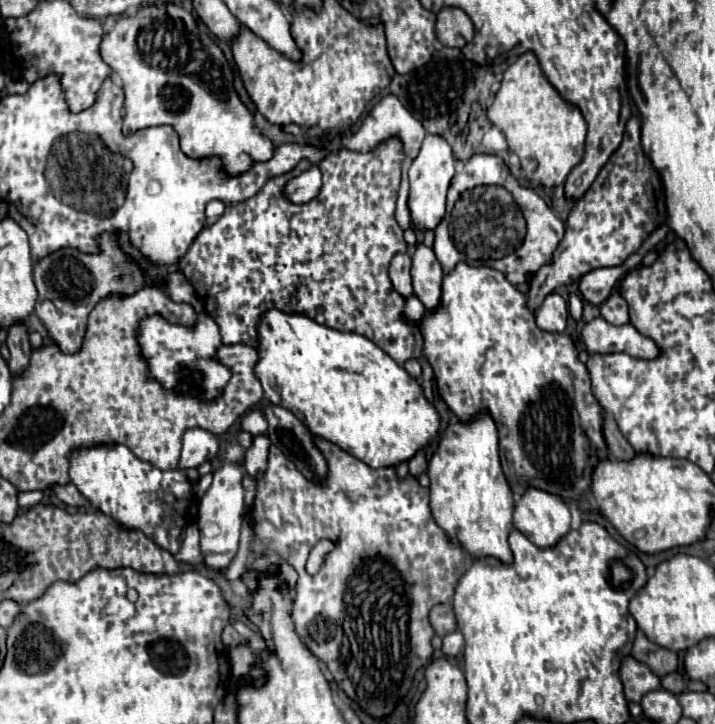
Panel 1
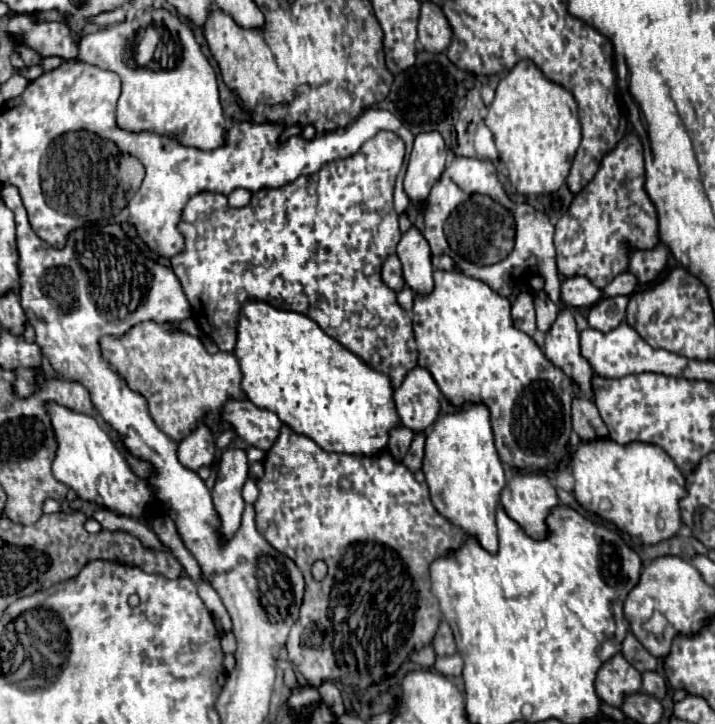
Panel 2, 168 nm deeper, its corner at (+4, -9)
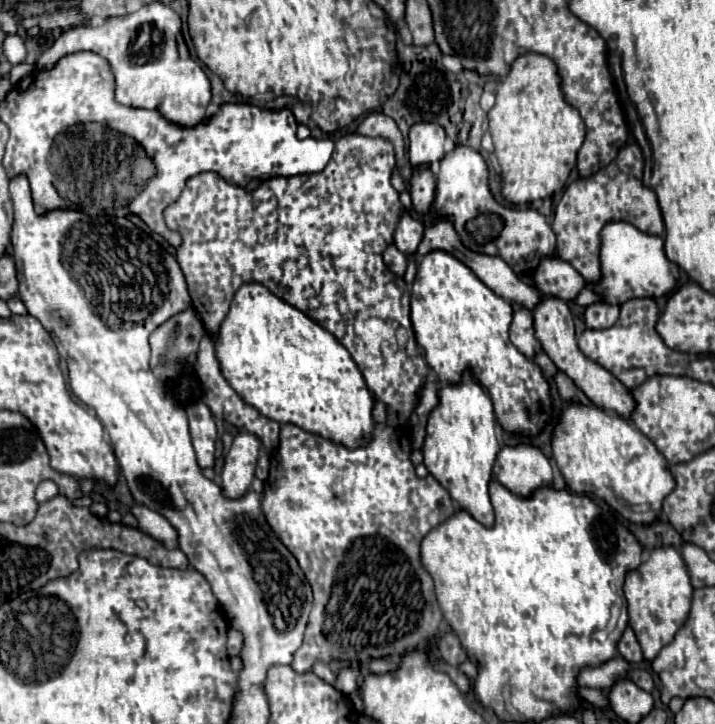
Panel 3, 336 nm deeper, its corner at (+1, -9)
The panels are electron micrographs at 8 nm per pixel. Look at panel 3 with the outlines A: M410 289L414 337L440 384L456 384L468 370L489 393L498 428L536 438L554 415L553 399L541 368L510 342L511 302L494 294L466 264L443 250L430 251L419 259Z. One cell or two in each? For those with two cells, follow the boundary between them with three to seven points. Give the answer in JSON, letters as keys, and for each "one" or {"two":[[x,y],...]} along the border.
{"A":"one"}

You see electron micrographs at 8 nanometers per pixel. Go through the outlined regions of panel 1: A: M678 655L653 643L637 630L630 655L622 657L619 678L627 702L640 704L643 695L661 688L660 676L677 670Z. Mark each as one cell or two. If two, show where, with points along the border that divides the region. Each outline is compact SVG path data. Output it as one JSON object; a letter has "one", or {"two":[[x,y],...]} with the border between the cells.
{"A":{"two":[[630,653],[644,663],[659,676]]}}

